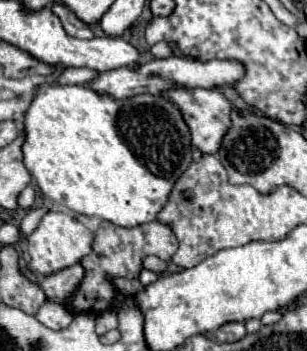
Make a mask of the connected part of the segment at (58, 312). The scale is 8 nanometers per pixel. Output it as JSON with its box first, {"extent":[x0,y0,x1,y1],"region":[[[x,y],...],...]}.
{"extent":[36,300,72,330],"region":[[[46,300],[40,308],[40,312],[36,314],[36,320],[40,320],[46,328],[50,330],[62,330],[64,326],[68,326],[72,320],[68,320],[68,310],[64,308],[64,304],[56,304]]]}

